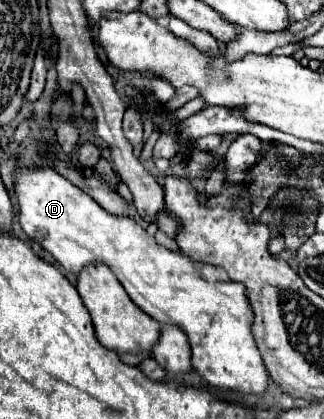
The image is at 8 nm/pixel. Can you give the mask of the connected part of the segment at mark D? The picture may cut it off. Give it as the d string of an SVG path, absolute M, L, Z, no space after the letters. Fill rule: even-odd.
M52 168L18 172L16 194L20 202L20 226L28 234L28 238L48 250L58 260L58 264L72 274L80 274L84 266L90 266L94 262L104 262L116 274L116 278L140 310L144 310L160 326L176 326L184 330L192 348L192 366L208 382L208 386L234 390L244 396L264 396L268 392L270 376L266 372L264 360L260 358L260 350L250 328L254 316L246 296L246 288L242 284L230 282L226 272L220 268L192 262L180 252L170 252L168 248L158 246L156 240L148 236L134 218L118 218L108 214L88 194L84 194L78 186L72 186L72 182L68 182Z

